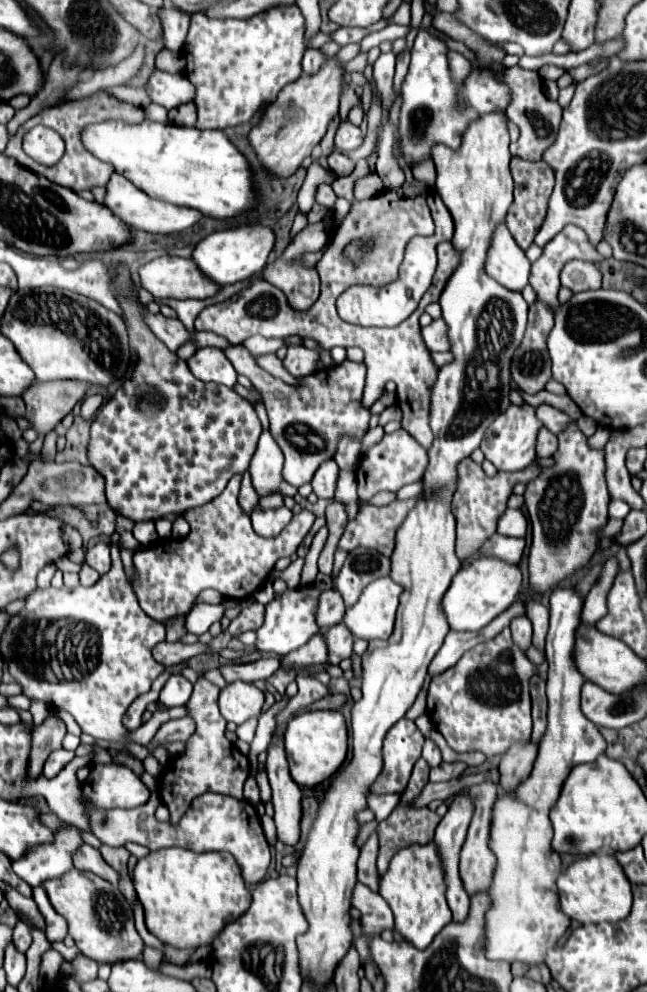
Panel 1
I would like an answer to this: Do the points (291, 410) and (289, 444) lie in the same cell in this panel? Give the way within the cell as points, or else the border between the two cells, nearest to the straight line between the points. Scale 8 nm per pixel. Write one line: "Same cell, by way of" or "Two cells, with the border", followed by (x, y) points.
Same cell, by way of (276, 434)

